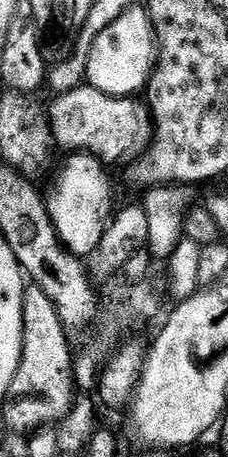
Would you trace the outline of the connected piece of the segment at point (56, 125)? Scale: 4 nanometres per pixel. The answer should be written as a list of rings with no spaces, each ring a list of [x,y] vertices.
[[[80,85],[69,91],[60,92],[57,100],[47,107],[47,118],[53,128],[53,142],[65,153],[89,152],[98,157],[109,159],[121,159],[132,151],[142,152],[151,139],[151,115],[144,106],[136,103],[136,98],[117,98],[105,95],[99,89],[90,85]]]

